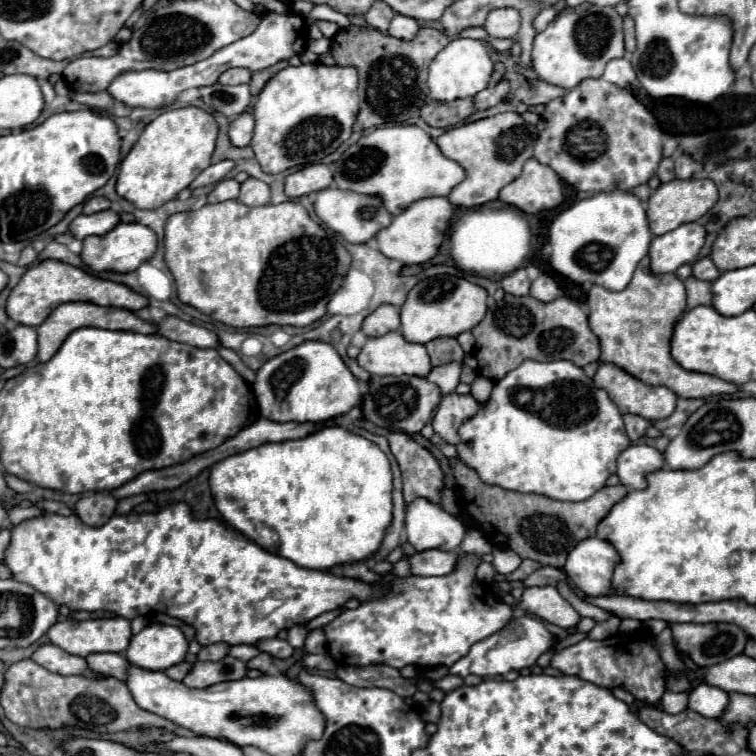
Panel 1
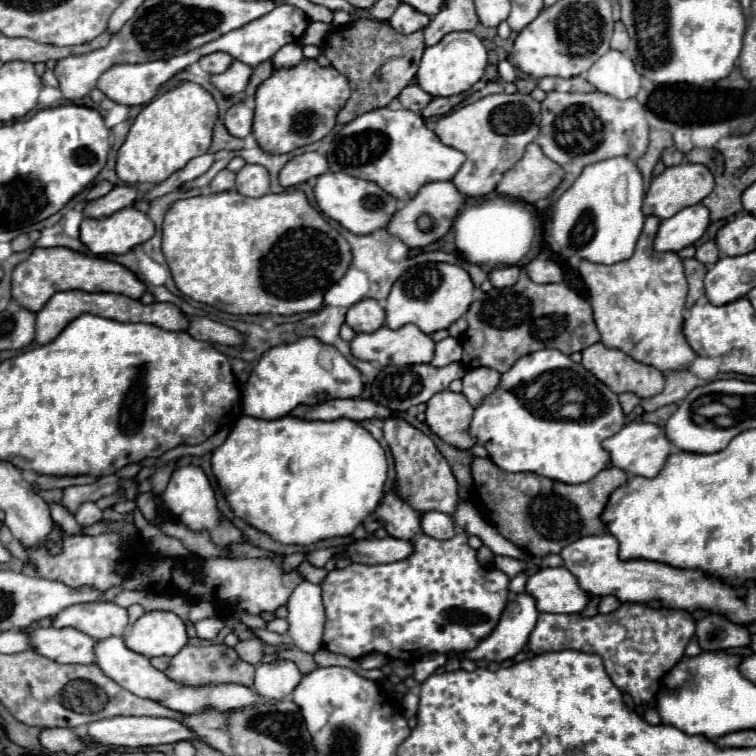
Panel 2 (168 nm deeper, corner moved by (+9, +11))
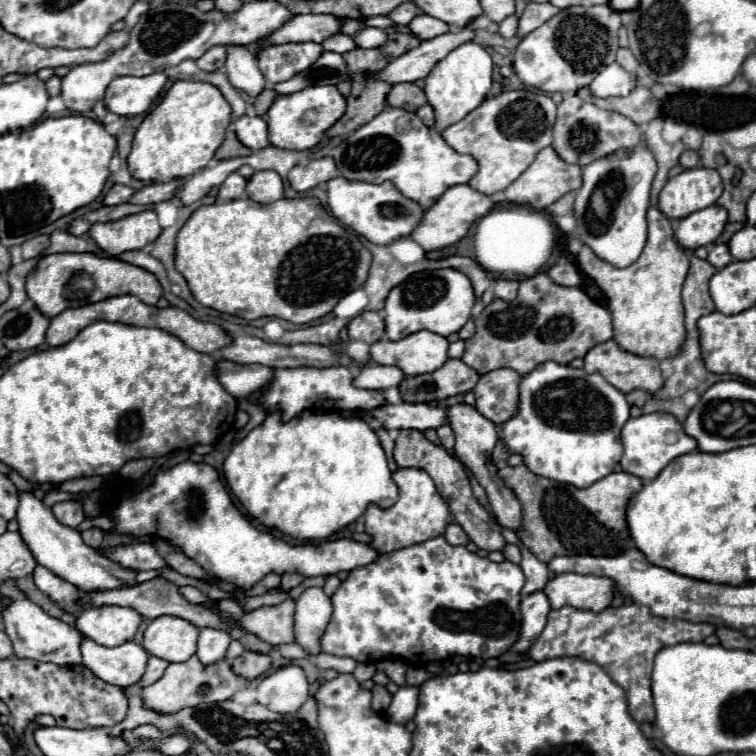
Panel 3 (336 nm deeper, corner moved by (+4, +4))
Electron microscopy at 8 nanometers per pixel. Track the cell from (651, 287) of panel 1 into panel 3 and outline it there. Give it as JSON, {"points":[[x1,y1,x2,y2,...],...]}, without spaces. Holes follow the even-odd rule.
{"points":[[657,209,647,211,647,243,635,263,625,269,617,269,611,263,599,259,587,245,579,251,579,267,595,279,609,299,613,315,613,339,621,349,641,357,673,357,679,353,685,341,683,325,683,301,681,287,689,271,689,257,677,245,671,229,671,221]]}

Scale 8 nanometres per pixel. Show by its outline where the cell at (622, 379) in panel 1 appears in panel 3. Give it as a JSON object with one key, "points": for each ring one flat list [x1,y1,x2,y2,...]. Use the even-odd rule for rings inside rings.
{"points":[[613,339,595,345,593,349,589,349,589,353,585,355,585,367,587,373,601,373,613,387,617,387,621,393,629,393,633,389,643,389,649,393,655,393,663,387,665,379,661,375,659,369,659,361,651,359,651,357,639,357,633,353,623,351]]}

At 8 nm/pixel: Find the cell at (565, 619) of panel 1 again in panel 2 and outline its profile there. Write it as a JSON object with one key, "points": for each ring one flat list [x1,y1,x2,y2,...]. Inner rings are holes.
{"points":[[542,568,532,574,526,582,526,594,536,600,538,612,552,612,552,614,578,614,588,604,588,592,584,592,576,578,566,568]]}

